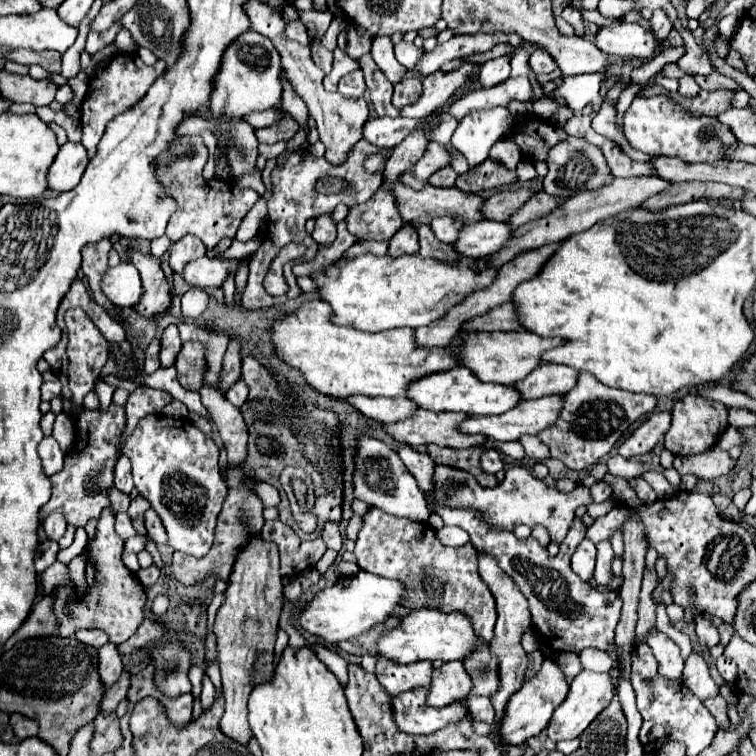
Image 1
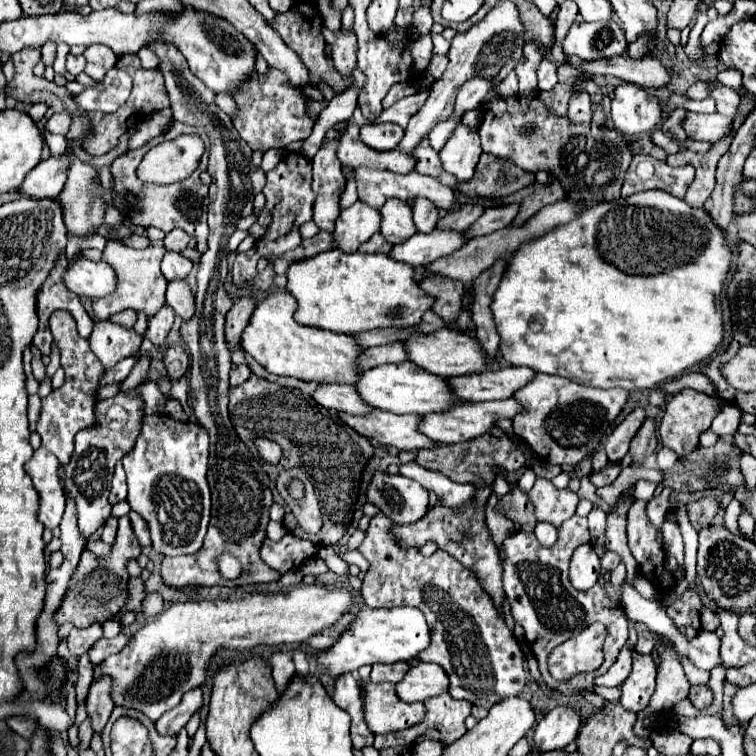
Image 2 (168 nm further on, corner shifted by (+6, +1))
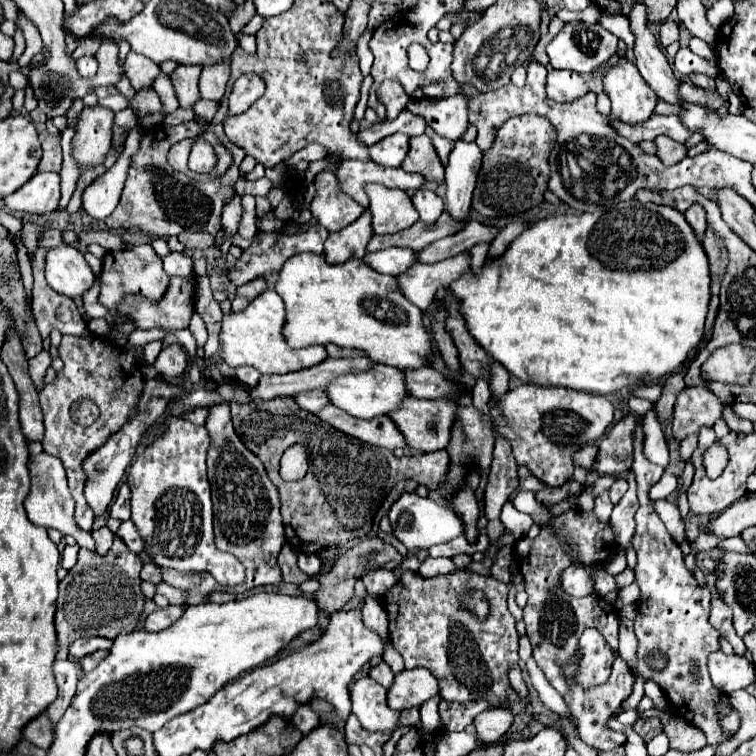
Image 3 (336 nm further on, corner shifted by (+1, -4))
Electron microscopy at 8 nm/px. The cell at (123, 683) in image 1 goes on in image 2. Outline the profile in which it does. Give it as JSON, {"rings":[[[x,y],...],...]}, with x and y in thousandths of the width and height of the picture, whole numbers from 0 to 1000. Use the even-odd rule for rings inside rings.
{"rings":[[[114,950],[114,952],[106,958],[106,995],[114,992],[114,989],[119,987],[122,971],[124,971],[124,966],[122,966],[122,955],[116,955],[116,950]]]}

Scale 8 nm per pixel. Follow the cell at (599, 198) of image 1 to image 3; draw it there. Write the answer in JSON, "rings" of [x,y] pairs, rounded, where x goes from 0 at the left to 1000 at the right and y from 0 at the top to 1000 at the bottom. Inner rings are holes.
{"rings":[[[607,335],[573,351],[549,348],[549,353],[541,353],[541,358],[525,364],[525,374],[536,396],[541,396],[562,414],[562,409],[573,398],[575,385],[581,380],[594,380],[597,372],[602,372],[620,356],[620,348],[623,348],[620,335]]]}

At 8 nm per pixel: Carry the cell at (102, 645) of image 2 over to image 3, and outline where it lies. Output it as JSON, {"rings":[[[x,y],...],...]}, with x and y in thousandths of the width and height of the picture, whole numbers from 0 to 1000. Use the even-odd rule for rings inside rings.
{"rings":[[[126,861],[126,864],[120,864],[120,866],[112,866],[104,877],[110,880],[110,888],[112,888],[112,890],[118,890],[118,888],[123,888],[123,885],[128,882],[128,877],[131,877],[139,866],[142,866],[139,861]]]}

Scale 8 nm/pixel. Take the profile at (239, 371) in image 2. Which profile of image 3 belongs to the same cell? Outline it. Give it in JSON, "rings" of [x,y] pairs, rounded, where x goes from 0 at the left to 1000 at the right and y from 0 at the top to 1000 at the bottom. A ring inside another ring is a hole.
{"rings":[[[313,485],[311,488],[311,499],[313,499],[313,504],[319,504],[319,507],[324,507],[329,512],[337,512],[340,501],[345,499],[345,493],[337,485]]]}

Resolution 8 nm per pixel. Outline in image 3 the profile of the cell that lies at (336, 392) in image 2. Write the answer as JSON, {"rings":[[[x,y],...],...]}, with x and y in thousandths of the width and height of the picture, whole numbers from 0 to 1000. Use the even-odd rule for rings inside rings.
{"rings":[[[425,515],[398,517],[398,520],[393,520],[388,528],[390,528],[390,533],[396,533],[396,538],[401,538],[401,541],[406,541],[406,544],[411,544],[411,546],[419,546],[422,541],[427,541],[427,538],[435,533],[430,517],[425,517]]]}

